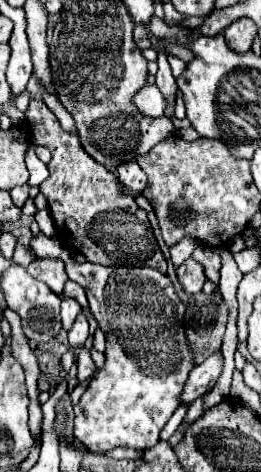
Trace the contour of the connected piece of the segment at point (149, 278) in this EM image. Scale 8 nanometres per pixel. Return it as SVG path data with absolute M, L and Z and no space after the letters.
M45 234L33 236L31 248L37 252L37 258L63 260L69 280L73 280L85 288L87 298L89 298L89 310L107 340L105 362L101 368L95 370L79 404L73 408L75 410L73 434L91 452L97 452L97 454L103 454L117 446L135 448L135 450L153 448L159 442L159 432L163 430L165 422L171 418L171 414L179 406L181 388L185 386L185 380L189 378L189 372L195 366L193 350L189 348L189 342L185 340L185 328L183 328L185 304L179 300L179 296L173 288L173 282L155 268L145 268L145 272L141 270L139 276L135 274L135 270L129 270L123 276L123 280L119 280L113 274L115 268L105 268L101 264L91 264L91 262L78 264L68 258L70 252L65 244L61 244L59 238L47 238Z

